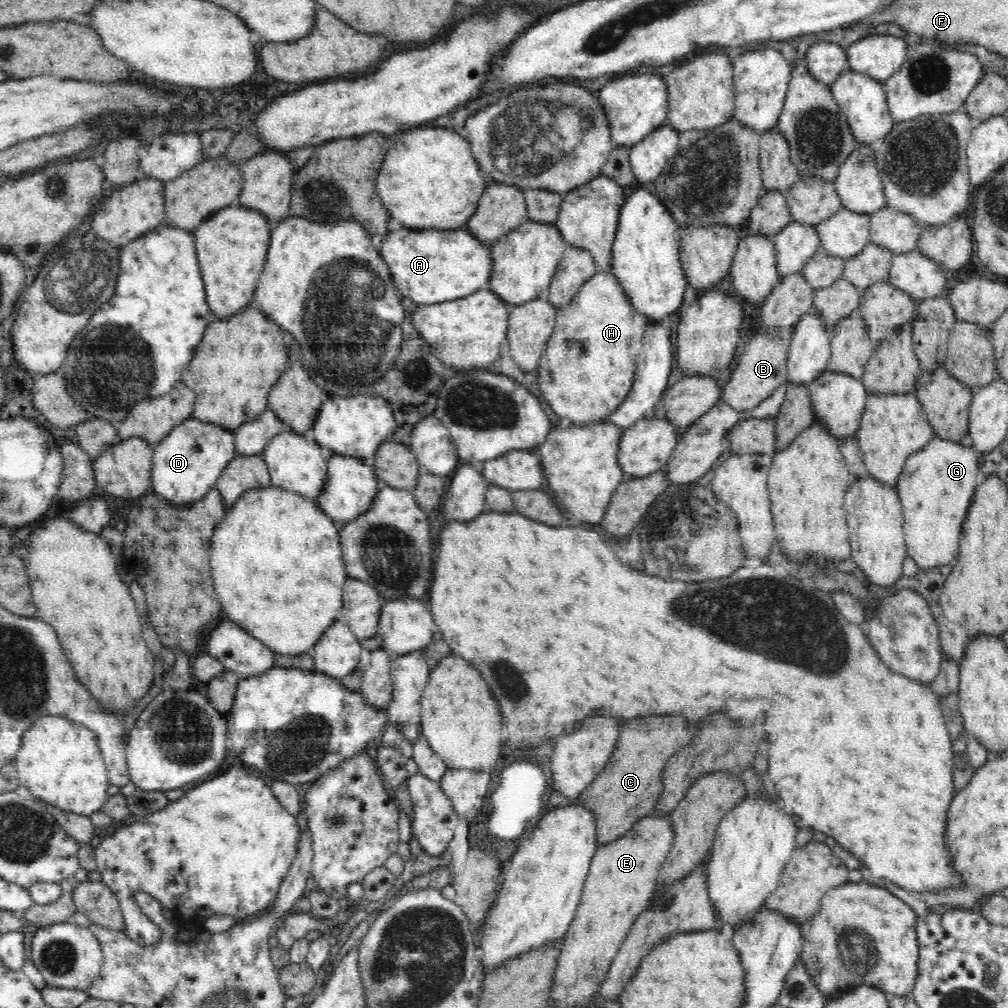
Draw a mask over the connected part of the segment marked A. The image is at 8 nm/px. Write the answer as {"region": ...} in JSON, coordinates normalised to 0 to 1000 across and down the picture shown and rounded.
{"region":[[[390,223],[389,227],[379,238],[379,256],[383,258],[385,266],[389,266],[391,280],[395,288],[410,298],[415,304],[439,301],[445,298],[470,292],[481,286],[488,270],[488,255],[486,246],[476,241],[462,225],[456,227],[411,227],[405,228],[401,224]]]}

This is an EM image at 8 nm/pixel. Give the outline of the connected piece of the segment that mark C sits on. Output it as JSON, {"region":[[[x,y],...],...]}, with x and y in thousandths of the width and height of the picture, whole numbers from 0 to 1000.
{"region":[[[639,710],[621,714],[613,738],[599,764],[569,795],[589,807],[594,841],[620,828],[629,816],[649,807],[653,790],[657,788],[657,766],[663,753],[685,736],[688,724],[683,722],[679,710]]]}

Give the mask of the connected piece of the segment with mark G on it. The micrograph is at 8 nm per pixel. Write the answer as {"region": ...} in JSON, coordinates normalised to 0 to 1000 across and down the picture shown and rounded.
{"region":[[[927,434],[901,454],[888,480],[896,508],[900,550],[913,564],[941,563],[951,549],[954,519],[973,477],[971,452],[966,443]]]}

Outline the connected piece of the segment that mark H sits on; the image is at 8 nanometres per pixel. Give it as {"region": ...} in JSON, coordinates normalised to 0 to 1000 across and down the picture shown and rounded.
{"region":[[[593,268],[587,276],[578,281],[563,305],[552,309],[549,330],[542,339],[542,347],[534,358],[531,369],[538,396],[546,401],[546,405],[555,414],[566,417],[567,422],[600,420],[605,411],[621,396],[629,382],[631,357],[643,320],[643,315],[629,307],[612,276],[606,270]]]}

